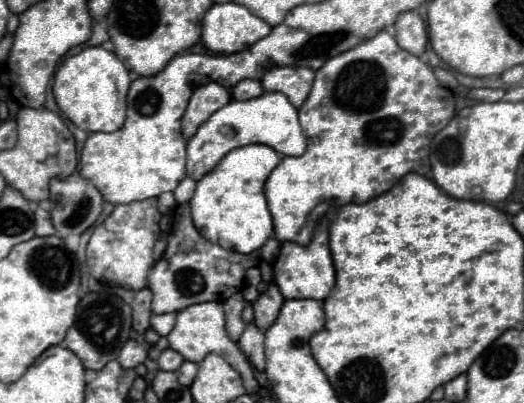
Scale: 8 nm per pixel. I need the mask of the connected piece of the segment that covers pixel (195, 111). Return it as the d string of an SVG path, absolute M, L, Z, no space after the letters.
M219 83L197 87L183 115L183 137L191 137L191 133L195 133L195 129L199 129L199 125L203 125L203 121L207 121L207 117L219 109L219 105L227 105L227 101L231 101L229 91Z

